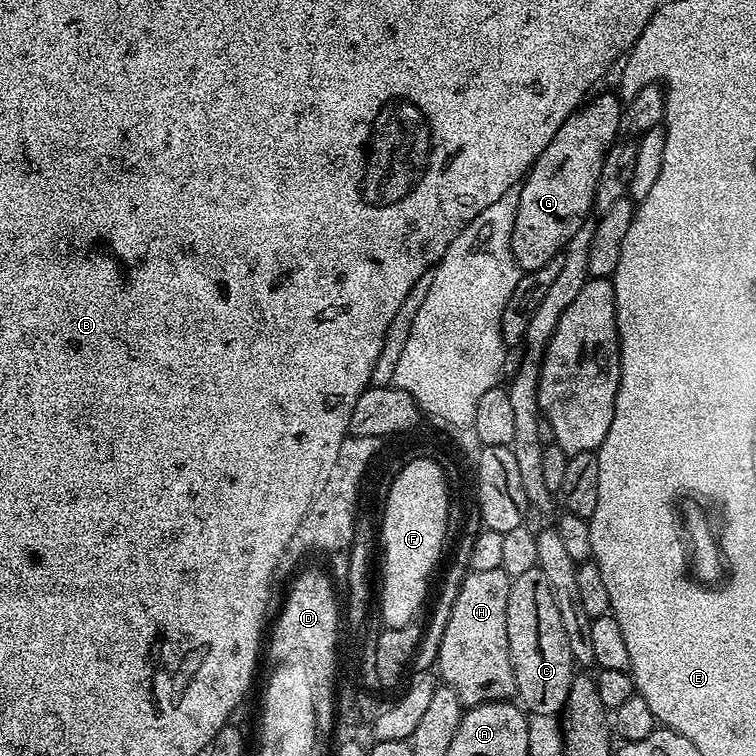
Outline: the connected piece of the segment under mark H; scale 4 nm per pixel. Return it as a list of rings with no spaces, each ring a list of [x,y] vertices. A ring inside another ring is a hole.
[[[471,570],[467,573],[454,599],[452,613],[442,634],[435,667],[438,676],[447,687],[452,688],[466,706],[485,704],[495,700],[511,701],[516,696],[514,666],[510,662],[510,650],[506,638],[506,602],[510,598],[513,577],[498,570]]]

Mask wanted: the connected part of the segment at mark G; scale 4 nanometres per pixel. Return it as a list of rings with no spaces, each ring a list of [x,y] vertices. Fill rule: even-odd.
[[[595,96],[581,104],[566,122],[562,122],[562,126],[558,126],[558,134],[550,138],[550,146],[538,154],[532,169],[519,185],[520,201],[512,220],[512,249],[516,264],[524,272],[538,270],[538,266],[546,266],[550,258],[561,255],[570,238],[578,234],[593,211],[598,173],[602,171],[610,146],[620,136],[622,111],[622,100],[618,97]]]

